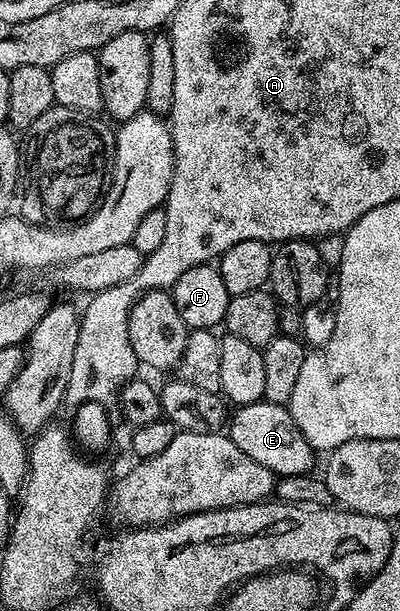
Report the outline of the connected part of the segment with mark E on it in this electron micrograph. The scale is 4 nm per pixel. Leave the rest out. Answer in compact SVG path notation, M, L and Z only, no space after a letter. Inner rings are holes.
M262 400L238 406L229 417L229 436L245 455L249 455L249 459L253 459L253 463L261 463L261 467L279 477L312 472L316 450L305 439L301 427L297 427L287 405Z

